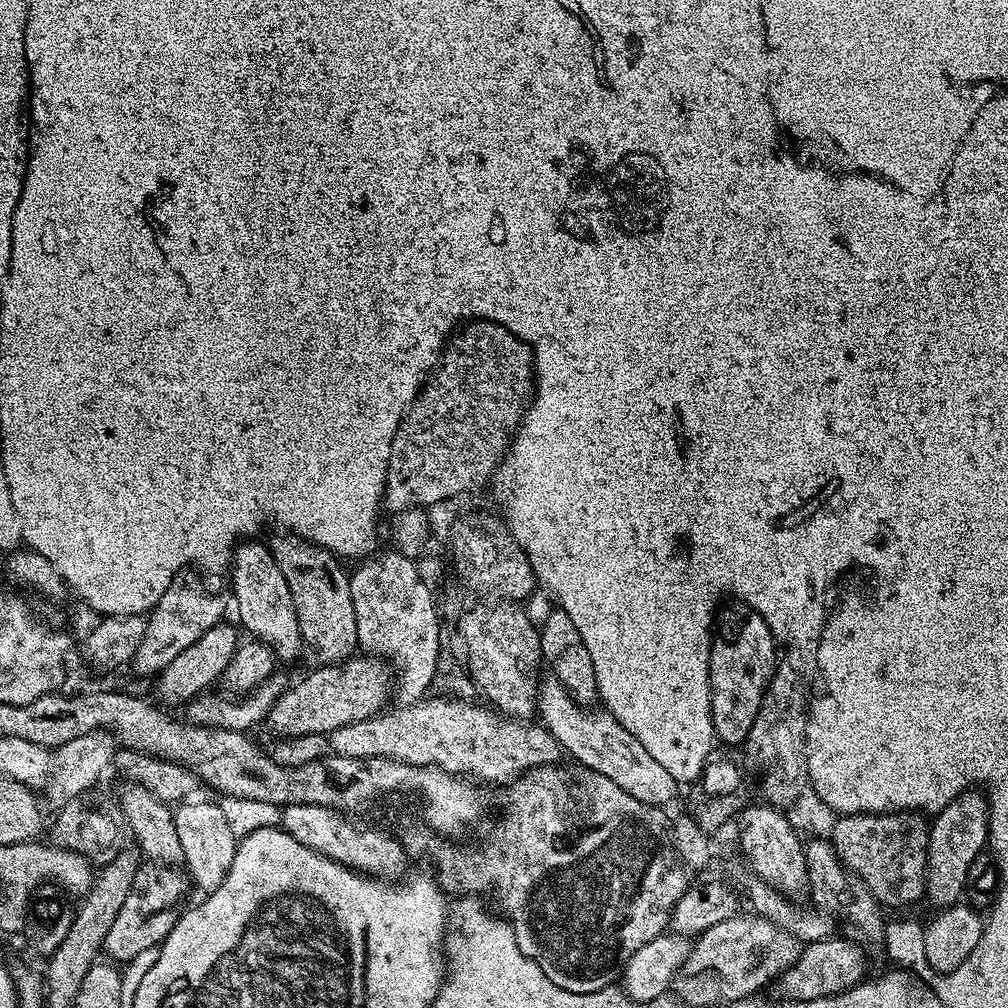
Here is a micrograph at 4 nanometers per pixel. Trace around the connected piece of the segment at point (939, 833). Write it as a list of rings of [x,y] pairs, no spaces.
[[[969,790],[954,798],[950,806],[935,813],[928,830],[928,883],[926,896],[933,900],[937,909],[951,908],[953,904],[961,903],[965,899],[964,887],[966,874],[970,870],[970,862],[978,858],[980,852],[985,851],[990,840],[990,817],[988,814],[988,798],[983,791]]]

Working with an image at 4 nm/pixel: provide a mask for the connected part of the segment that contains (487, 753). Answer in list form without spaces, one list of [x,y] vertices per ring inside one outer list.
[[[428,703],[396,706],[362,722],[342,726],[330,734],[331,751],[355,760],[385,756],[420,768],[440,768],[454,776],[477,781],[497,780],[500,786],[520,779],[531,768],[561,763],[561,746],[543,723],[512,719],[493,710],[475,712],[464,704]]]

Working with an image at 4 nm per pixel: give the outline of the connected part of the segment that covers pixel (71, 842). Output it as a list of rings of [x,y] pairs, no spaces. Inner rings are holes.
[[[89,790],[85,792],[83,795],[81,795],[78,798],[71,799],[70,802],[66,804],[63,808],[59,809],[55,815],[56,818],[54,820],[54,824],[50,826],[50,832],[52,828],[52,836],[50,836],[51,843],[55,844],[57,848],[66,848],[70,849],[74,853],[82,854],[83,857],[87,858],[89,863],[92,863],[96,866],[103,866],[105,864],[109,864],[111,861],[116,860],[118,854],[122,852],[125,849],[126,844],[124,844],[124,838],[128,836],[126,831],[126,825],[124,822],[123,812],[120,811],[119,805],[117,804],[117,801],[112,797],[112,799],[100,792],[96,792],[97,790]]]

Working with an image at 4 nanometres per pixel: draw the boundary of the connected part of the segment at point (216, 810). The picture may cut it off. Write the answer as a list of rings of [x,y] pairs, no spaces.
[[[181,803],[175,809],[176,829],[178,830],[178,840],[182,842],[187,875],[195,887],[197,884],[201,888],[201,893],[207,894],[222,886],[236,857],[238,837],[230,830],[230,825],[226,822],[226,815],[220,809],[219,803],[192,803]]]

